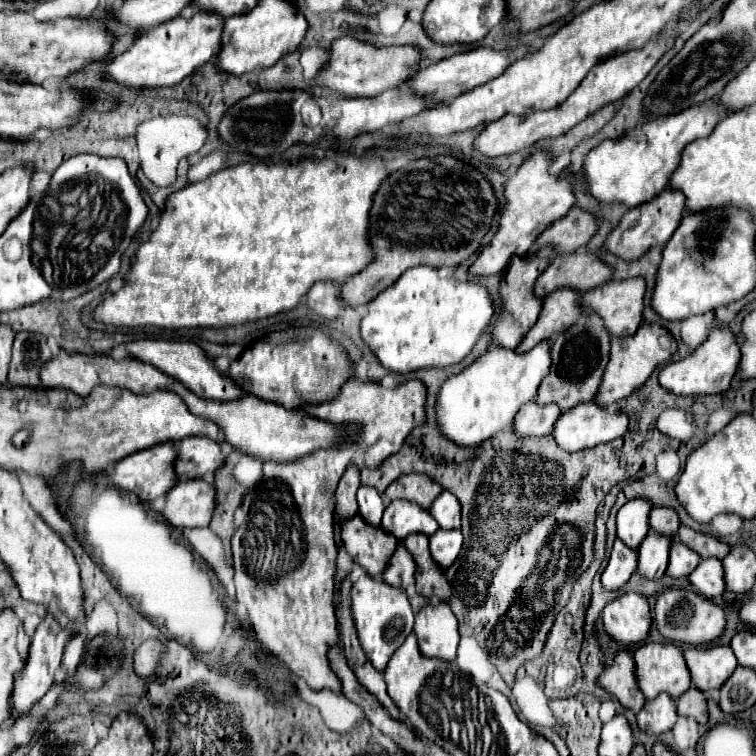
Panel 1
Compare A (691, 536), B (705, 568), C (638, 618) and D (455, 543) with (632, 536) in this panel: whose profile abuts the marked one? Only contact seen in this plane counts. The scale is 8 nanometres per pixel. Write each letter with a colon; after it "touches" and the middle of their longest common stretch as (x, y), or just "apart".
A: apart
B: apart
C: apart
D: apart

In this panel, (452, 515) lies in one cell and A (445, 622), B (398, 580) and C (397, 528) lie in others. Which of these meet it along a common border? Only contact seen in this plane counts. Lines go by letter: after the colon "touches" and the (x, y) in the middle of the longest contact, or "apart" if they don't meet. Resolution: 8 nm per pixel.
A: apart
B: apart
C: touches (433, 518)

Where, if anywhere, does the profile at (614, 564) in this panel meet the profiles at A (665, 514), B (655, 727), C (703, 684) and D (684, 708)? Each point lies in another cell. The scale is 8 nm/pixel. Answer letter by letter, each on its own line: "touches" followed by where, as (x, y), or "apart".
A: apart
B: apart
C: apart
D: apart

